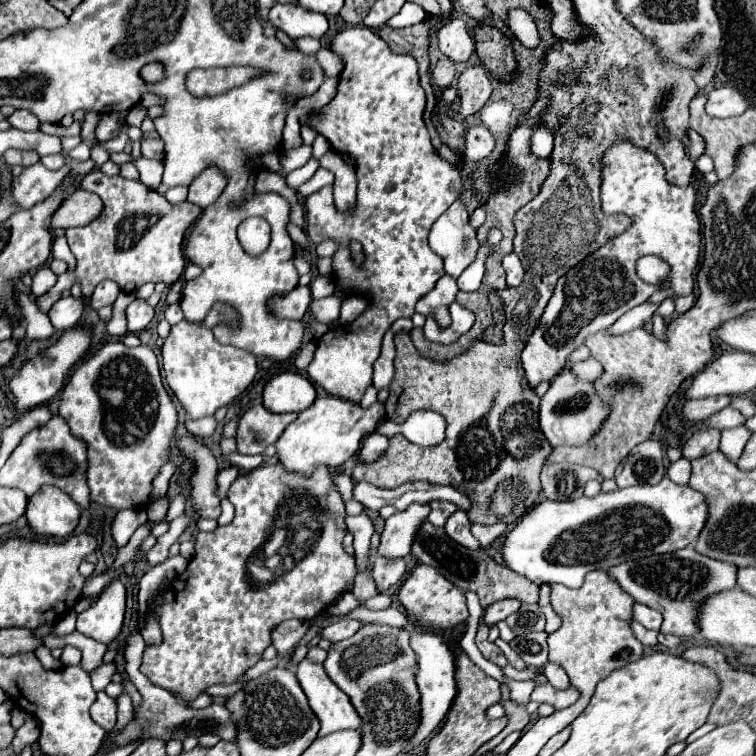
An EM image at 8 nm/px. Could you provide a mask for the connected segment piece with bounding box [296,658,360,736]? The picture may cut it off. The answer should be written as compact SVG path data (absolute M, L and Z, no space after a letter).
M304 658L296 666L296 678L308 696L310 708L320 718L318 736L346 728L360 728L360 718L356 716L348 696L340 692L336 684L332 684L322 664L314 664L312 660Z

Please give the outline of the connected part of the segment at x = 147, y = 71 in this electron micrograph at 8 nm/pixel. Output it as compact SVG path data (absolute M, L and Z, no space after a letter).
M152 62L152 64L146 64L146 66L142 68L140 76L142 76L142 80L144 80L144 82L148 82L148 84L156 84L156 82L164 80L166 70L164 70L164 66L162 66L162 64Z

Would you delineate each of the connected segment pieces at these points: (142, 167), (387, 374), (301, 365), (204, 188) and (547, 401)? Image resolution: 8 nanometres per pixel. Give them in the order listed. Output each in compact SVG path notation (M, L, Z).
M140 158L138 162L134 162L138 166L138 172L140 172L140 180L156 190L160 184L162 184L162 174L164 174L164 164L162 160L148 160L148 158Z
M388 330L382 340L382 352L374 362L374 388L388 388L394 376L394 332Z
M308 342L306 346L302 346L302 348L294 354L294 366L296 366L300 372L304 372L306 366L310 364L310 360L312 360L312 356L314 356L314 350L316 350L316 342Z
M208 166L190 184L188 200L192 204L198 204L200 208L206 208L208 204L212 204L222 194L226 184L228 184L228 178L224 176L224 172L220 172L220 168L216 168L216 166Z
M564 368L552 380L550 390L542 396L540 428L552 446L584 446L600 432L600 428L604 426L610 412L612 412L610 404L606 404L600 398L600 394L596 392L592 382L580 380L572 372L572 368Z

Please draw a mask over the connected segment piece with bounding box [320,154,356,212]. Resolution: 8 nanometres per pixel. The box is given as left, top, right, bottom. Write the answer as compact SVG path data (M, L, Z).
M334 154L322 156L322 158L320 158L320 166L326 168L326 170L330 170L330 172L336 176L336 180L334 180L334 204L336 204L336 208L338 208L340 212L352 210L352 208L356 206L356 170L350 168L340 156L336 158Z

